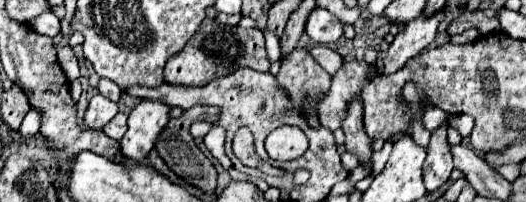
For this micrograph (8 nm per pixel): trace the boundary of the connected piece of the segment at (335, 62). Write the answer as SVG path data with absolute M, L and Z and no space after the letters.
M315 45L313 49L309 49L309 53L313 55L313 59L327 71L327 73L335 73L337 69L341 69L341 65L343 65L343 57L337 53L337 51L333 51L333 49L329 49L329 47L325 47L325 45Z

